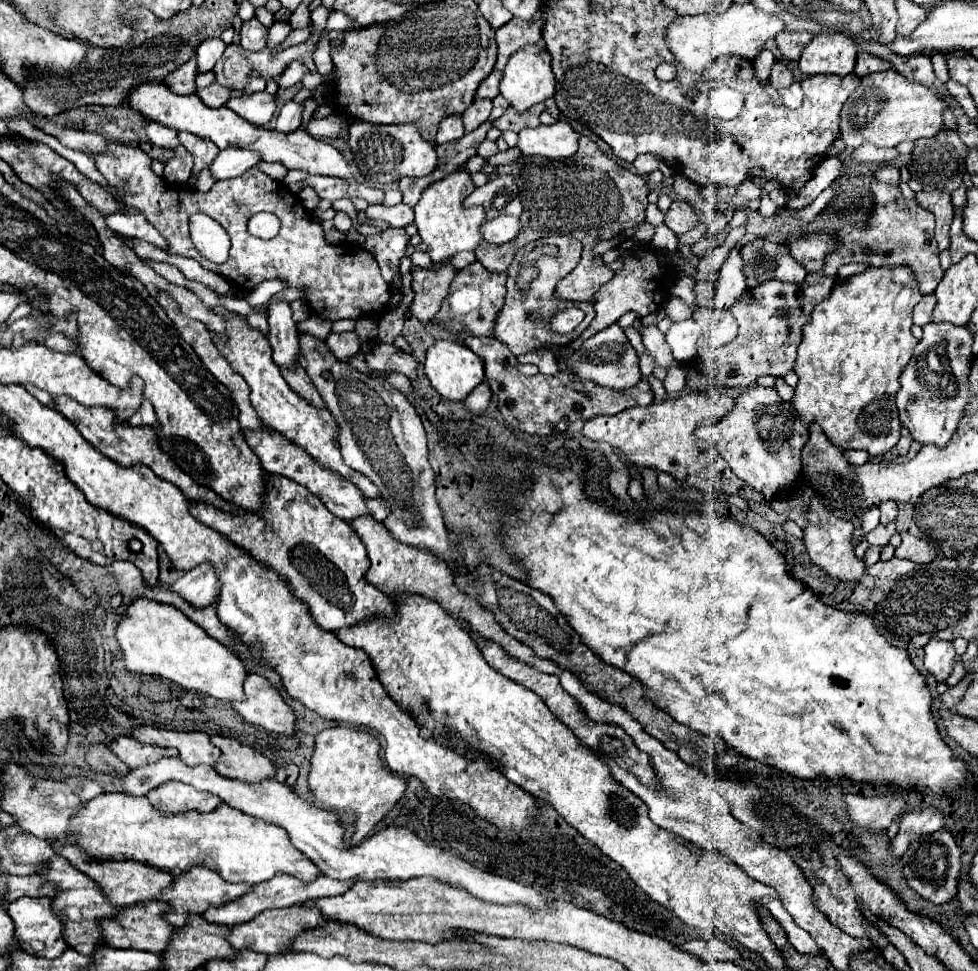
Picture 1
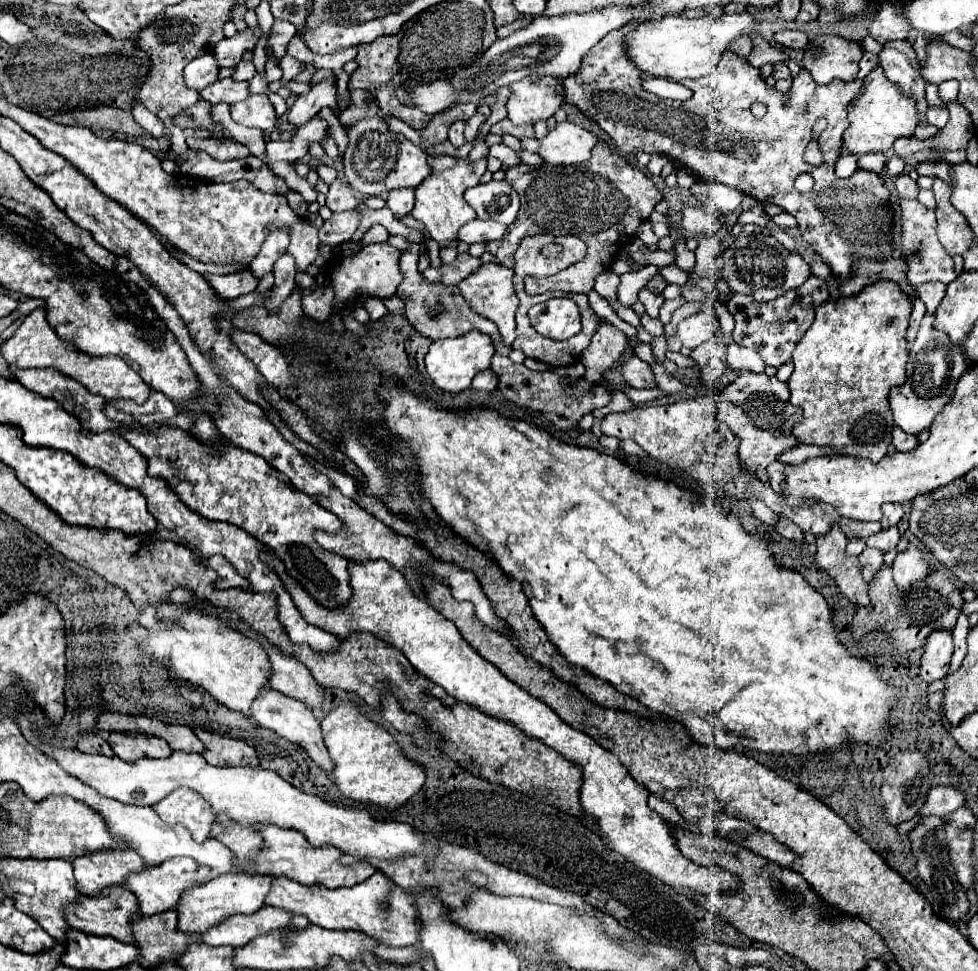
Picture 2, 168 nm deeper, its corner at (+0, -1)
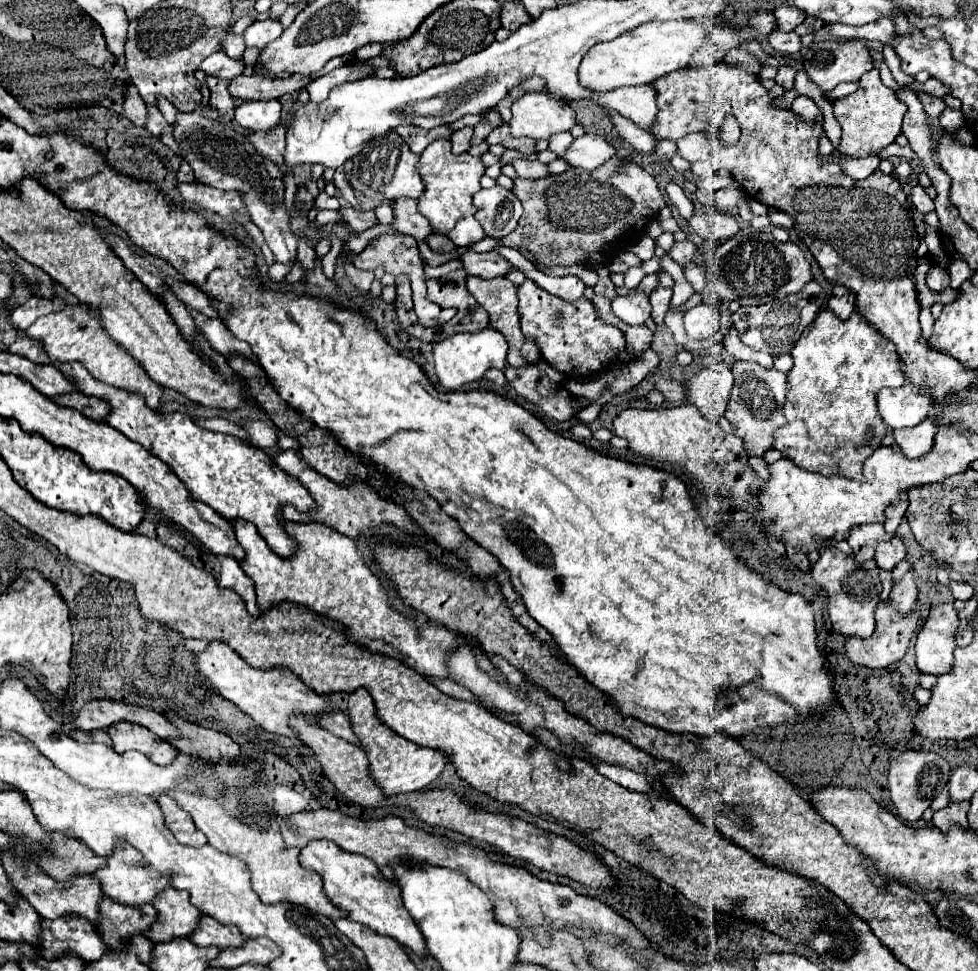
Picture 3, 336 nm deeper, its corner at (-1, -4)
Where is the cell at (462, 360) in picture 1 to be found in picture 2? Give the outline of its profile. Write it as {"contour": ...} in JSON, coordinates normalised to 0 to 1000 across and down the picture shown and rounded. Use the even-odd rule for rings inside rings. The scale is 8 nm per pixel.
{"contour":[[[483,339],[481,343],[472,345],[472,347],[464,347],[464,349],[450,349],[444,351],[440,355],[440,361],[436,366],[436,380],[440,390],[444,392],[444,396],[452,403],[458,405],[470,405],[474,401],[481,399],[483,390],[497,382],[501,378],[501,370],[505,366],[505,357],[503,357],[503,349],[487,339]]]}

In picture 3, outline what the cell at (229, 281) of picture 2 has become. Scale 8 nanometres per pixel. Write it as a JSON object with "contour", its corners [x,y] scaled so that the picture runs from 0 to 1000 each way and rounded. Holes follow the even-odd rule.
{"contour":[[[279,270],[277,280],[275,280],[275,286],[277,286],[277,288],[281,288],[281,290],[285,290],[285,288],[289,288],[289,286],[296,282],[296,278],[298,278],[298,276],[298,273],[290,273],[287,270]]]}

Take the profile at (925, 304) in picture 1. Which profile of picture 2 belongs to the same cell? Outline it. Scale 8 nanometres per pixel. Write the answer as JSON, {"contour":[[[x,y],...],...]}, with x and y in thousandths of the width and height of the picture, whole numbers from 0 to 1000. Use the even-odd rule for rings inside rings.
{"contour":[[[945,291],[941,298],[937,298],[937,302],[939,302],[939,308],[947,314],[947,324],[953,324],[967,304],[967,294],[963,294],[963,291],[949,291],[947,294]]]}

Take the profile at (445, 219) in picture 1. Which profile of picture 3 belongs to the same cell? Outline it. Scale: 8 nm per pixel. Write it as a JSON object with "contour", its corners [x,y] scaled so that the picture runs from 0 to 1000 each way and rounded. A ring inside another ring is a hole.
{"contour":[[[449,142],[430,157],[426,175],[435,189],[435,198],[428,204],[428,218],[441,229],[441,233],[445,235],[447,241],[459,239],[467,231],[469,225],[473,225],[478,220],[486,220],[484,200],[488,200],[488,196],[492,196],[490,183],[496,179],[496,171],[494,171],[492,163],[482,161],[478,157],[465,161],[461,157],[461,144]]]}

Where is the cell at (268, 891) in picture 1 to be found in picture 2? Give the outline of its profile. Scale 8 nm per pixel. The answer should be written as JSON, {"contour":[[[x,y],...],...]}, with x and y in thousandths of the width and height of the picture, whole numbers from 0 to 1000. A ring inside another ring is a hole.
{"contour":[[[231,899],[231,901],[225,901],[209,911],[200,911],[200,913],[194,913],[180,938],[182,938],[182,955],[186,959],[198,959],[198,961],[204,961],[209,963],[211,959],[215,959],[219,953],[227,951],[229,946],[241,942],[241,940],[247,940],[247,942],[258,942],[262,940],[266,934],[270,934],[270,926],[276,918],[280,909],[280,903],[274,903],[274,901],[239,901],[239,899]]]}

